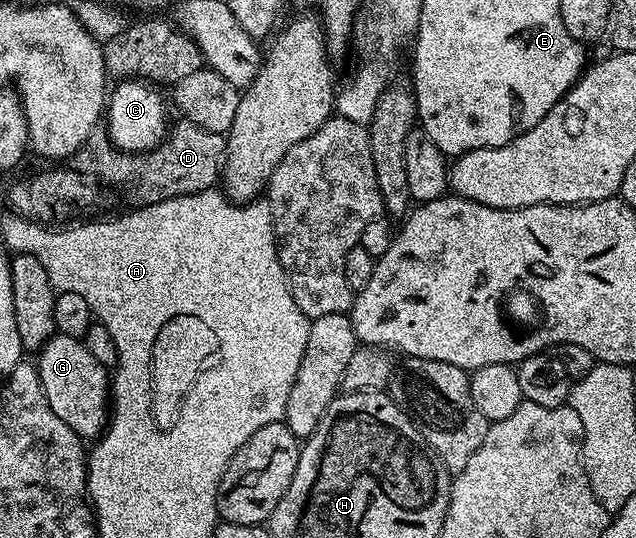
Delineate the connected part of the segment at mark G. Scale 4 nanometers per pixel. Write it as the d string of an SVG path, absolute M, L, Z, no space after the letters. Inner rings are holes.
M55 332L36 353L38 378L44 387L44 399L59 419L83 439L97 439L106 431L112 412L112 377L107 366L96 363L85 340Z

